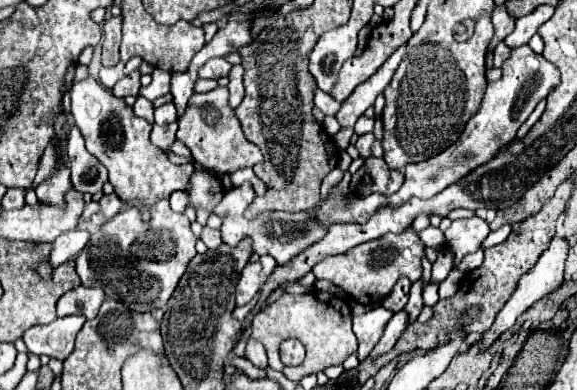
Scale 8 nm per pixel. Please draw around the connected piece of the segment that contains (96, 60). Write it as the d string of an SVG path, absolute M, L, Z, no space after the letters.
M97 44L94 48L93 58L90 62L90 65L88 66L89 74L97 78L100 68L102 67L101 64L101 53L102 53L102 44Z

